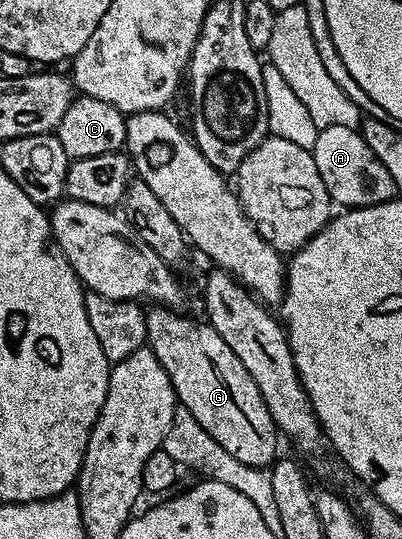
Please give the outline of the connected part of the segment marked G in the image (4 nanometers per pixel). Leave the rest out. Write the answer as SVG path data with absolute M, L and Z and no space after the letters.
M151 306L145 312L145 330L147 331L147 344L153 350L157 362L169 374L169 382L175 391L176 401L181 405L182 411L187 412L209 433L214 440L237 462L245 462L245 466L266 469L268 466L275 464L279 452L280 433L275 427L273 418L269 414L269 406L265 406L265 398L253 382L249 370L241 366L241 358L229 350L225 338L213 330L210 322L204 322L202 319L190 320L187 316L182 316L182 311L164 308L162 306Z

